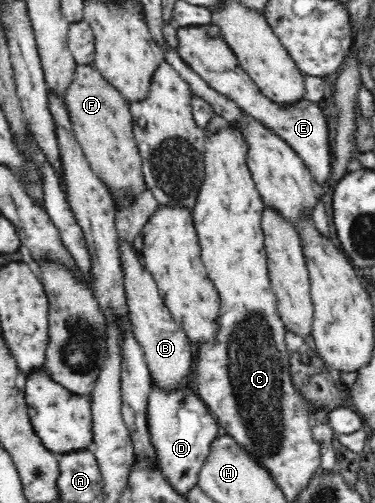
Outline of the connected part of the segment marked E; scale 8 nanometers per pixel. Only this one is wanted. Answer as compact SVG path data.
M216 24L194 27L178 27L177 51L180 58L196 72L206 84L214 91L226 96L236 103L248 116L262 122L268 130L280 136L308 166L314 180L321 186L329 179L331 173L330 144L328 122L317 103L306 98L292 103L292 105L279 105L268 99L246 74L232 49L220 34Z

